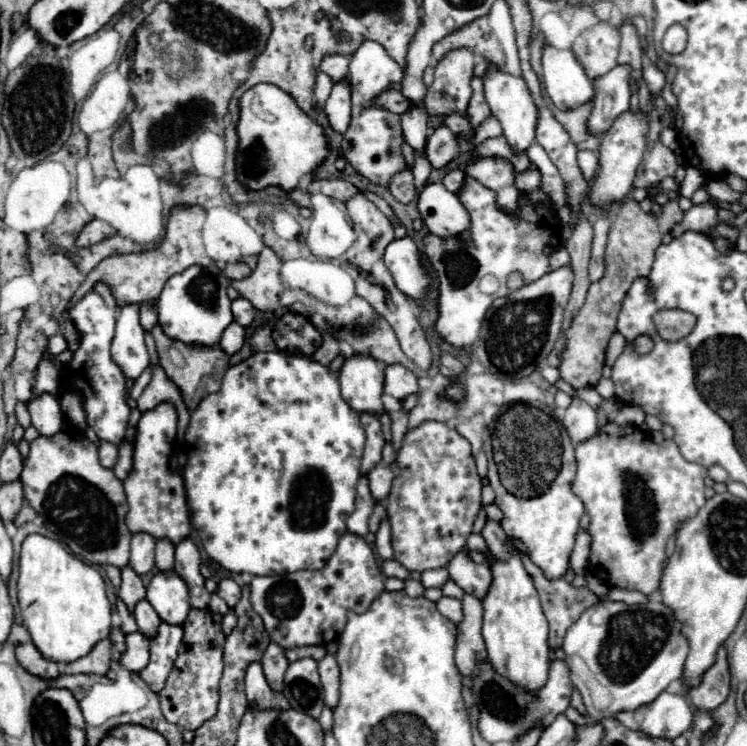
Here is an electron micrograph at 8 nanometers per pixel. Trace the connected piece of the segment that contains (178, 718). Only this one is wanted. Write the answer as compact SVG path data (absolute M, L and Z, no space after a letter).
M192 608L184 622L184 640L178 650L176 664L166 680L166 686L158 694L162 714L168 722L180 724L188 730L196 730L204 720L212 718L218 710L218 682L222 676L222 616L210 608Z

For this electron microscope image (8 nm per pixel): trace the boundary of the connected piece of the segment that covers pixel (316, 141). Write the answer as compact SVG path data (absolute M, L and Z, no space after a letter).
M276 84L252 86L242 94L238 106L236 178L246 190L280 186L284 192L292 192L300 186L304 176L312 176L330 156L324 128L298 108L296 100Z

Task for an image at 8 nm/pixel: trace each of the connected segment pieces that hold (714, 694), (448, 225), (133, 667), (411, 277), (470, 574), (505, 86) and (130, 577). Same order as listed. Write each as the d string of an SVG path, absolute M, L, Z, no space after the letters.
M724 646L718 648L716 662L702 674L700 684L688 690L688 698L696 712L710 712L716 710L730 692L730 672Z
M440 182L426 184L420 190L418 210L426 228L438 236L454 236L468 228L468 212L454 192L448 192Z
M142 632L126 634L126 650L120 656L120 666L128 672L140 672L150 658L148 638Z
M404 236L400 240L392 240L384 250L384 262L392 272L396 286L410 298L418 300L426 292L430 284L430 276L420 266L420 256L414 240Z
M460 550L448 564L448 574L450 578L466 592L476 598L484 596L488 590L488 580L492 580L488 572L488 564L476 564L468 550Z
M488 64L482 82L484 82L484 96L490 106L490 112L500 120L508 144L512 146L514 152L526 152L534 140L534 128L536 128L536 106L532 104L528 86L520 76L512 76L502 68L498 68L496 64Z
M122 568L122 586L118 590L118 598L126 602L126 606L132 610L132 604L136 604L136 600L142 600L146 596L146 588L140 580L140 576L130 568Z

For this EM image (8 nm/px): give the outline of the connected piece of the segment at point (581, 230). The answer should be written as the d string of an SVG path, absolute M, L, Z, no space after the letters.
M580 216L572 236L564 244L564 248L568 250L568 254L572 258L570 268L574 272L574 284L572 284L570 300L568 300L566 310L564 310L564 324L562 324L562 328L568 328L572 316L584 304L584 298L586 298L586 292L588 292L588 286L590 286L590 280L588 280L590 244L592 244L592 226L590 226L590 222L584 216Z

